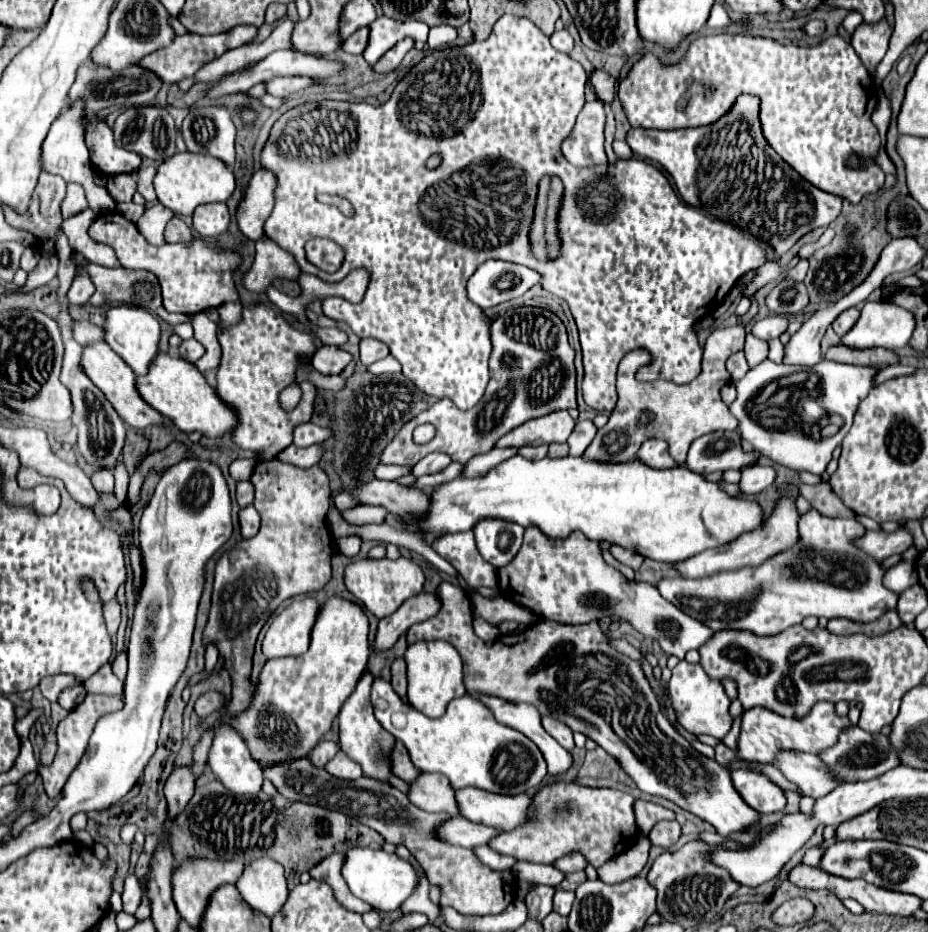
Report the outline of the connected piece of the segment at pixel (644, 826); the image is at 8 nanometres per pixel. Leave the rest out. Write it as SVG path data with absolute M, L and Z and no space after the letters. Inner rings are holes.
M636 801L634 811L636 811L636 823L640 827L640 835L648 835L650 829L662 819L674 819L674 811L656 805L652 801Z

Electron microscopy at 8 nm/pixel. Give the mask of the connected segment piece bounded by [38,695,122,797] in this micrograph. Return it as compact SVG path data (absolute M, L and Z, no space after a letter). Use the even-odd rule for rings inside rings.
M86 695L84 703L80 703L78 707L74 707L74 711L70 711L58 725L58 753L56 759L50 767L42 767L38 773L44 779L44 789L48 793L48 797L56 797L68 775L76 769L76 763L80 763L80 755L84 755L84 747L88 745L88 739L92 735L92 727L96 725L96 721L106 715L108 711L118 711L122 707L122 699L114 697L114 695Z

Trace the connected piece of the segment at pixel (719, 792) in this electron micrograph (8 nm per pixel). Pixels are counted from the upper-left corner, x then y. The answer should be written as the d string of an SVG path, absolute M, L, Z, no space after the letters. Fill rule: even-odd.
M442 581L436 589L436 595L440 599L440 611L430 619L412 625L408 629L406 639L408 643L436 641L436 639L452 643L464 661L464 683L468 693L496 695L512 703L530 703L542 715L556 717L558 721L566 723L572 731L580 731L592 741L596 741L612 759L616 759L620 769L638 785L640 791L674 801L682 809L714 825L720 835L744 831L758 821L758 813L752 811L752 807L748 807L740 797L740 793L732 787L728 769L718 765L714 759L700 755L670 725L670 721L662 711L660 701L652 693L650 683L642 673L640 663L616 651L608 643L598 621L590 621L584 625L564 625L542 619L540 623L530 625L526 631L518 635L504 635L502 639L494 641L492 647L488 647L472 629L472 609L468 605L470 603L468 593L450 581ZM542 691L548 693L546 701L540 699Z

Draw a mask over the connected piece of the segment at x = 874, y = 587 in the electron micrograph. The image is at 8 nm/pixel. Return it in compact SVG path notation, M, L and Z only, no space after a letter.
M816 509L800 517L800 539L794 547L770 557L760 567L742 567L736 571L722 571L702 579L660 579L656 589L672 605L712 627L714 631L740 629L752 631L758 637L772 637L788 627L802 623L804 617L850 619L854 623L870 623L880 619L886 611L896 609L898 595L882 585L886 569L880 561L872 559L854 545L854 539L864 535L866 529L856 519L832 519L820 515Z

